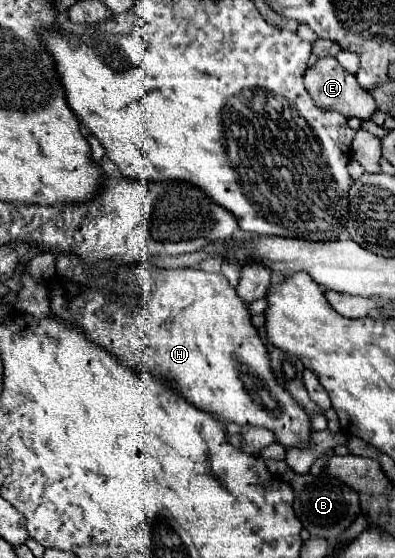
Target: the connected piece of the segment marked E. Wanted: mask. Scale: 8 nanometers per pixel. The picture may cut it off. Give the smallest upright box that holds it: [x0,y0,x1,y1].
[303,57,375,119]

